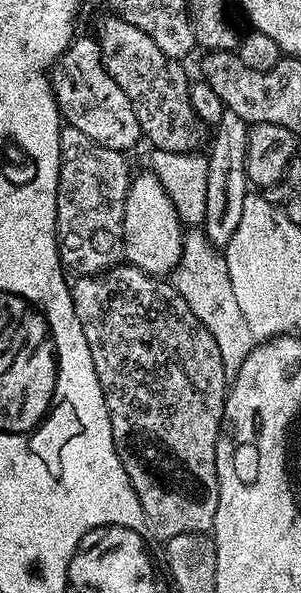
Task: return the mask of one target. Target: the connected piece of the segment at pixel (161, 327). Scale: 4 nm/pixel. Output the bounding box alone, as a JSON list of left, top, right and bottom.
[70,262,228,538]

